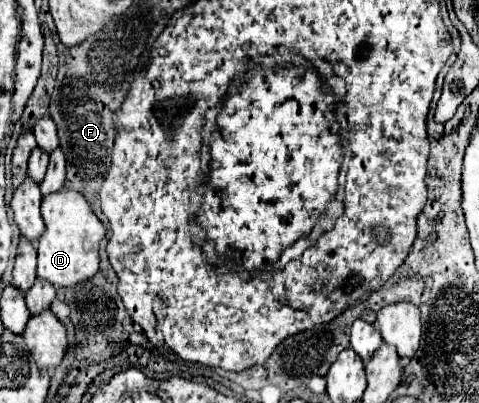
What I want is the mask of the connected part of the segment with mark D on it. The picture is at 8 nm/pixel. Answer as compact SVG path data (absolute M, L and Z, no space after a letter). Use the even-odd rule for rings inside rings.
M66 187L58 193L46 195L42 201L42 217L46 221L46 231L38 239L38 277L60 289L74 287L80 281L96 275L98 243L104 239L106 229L94 215L84 195Z

